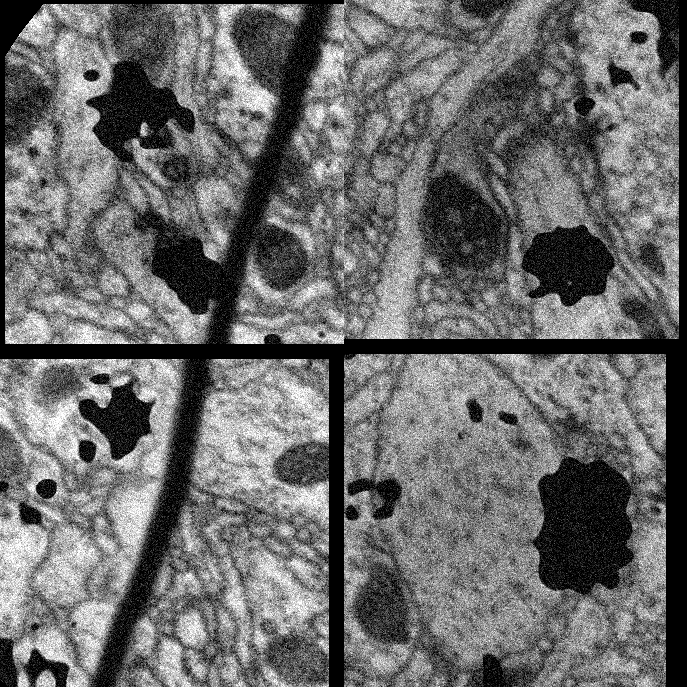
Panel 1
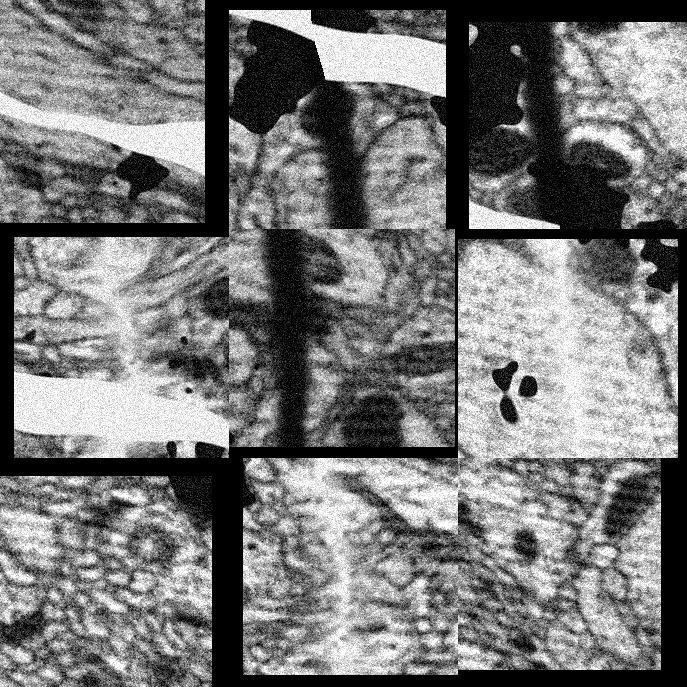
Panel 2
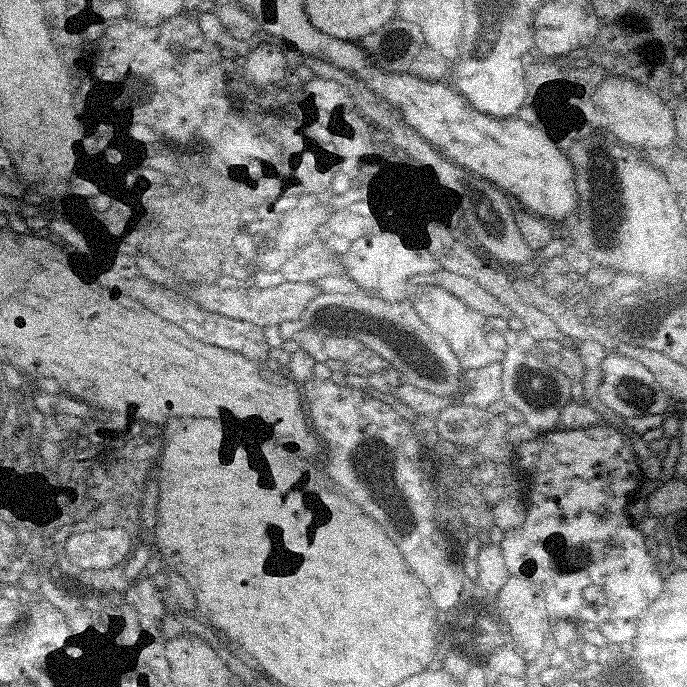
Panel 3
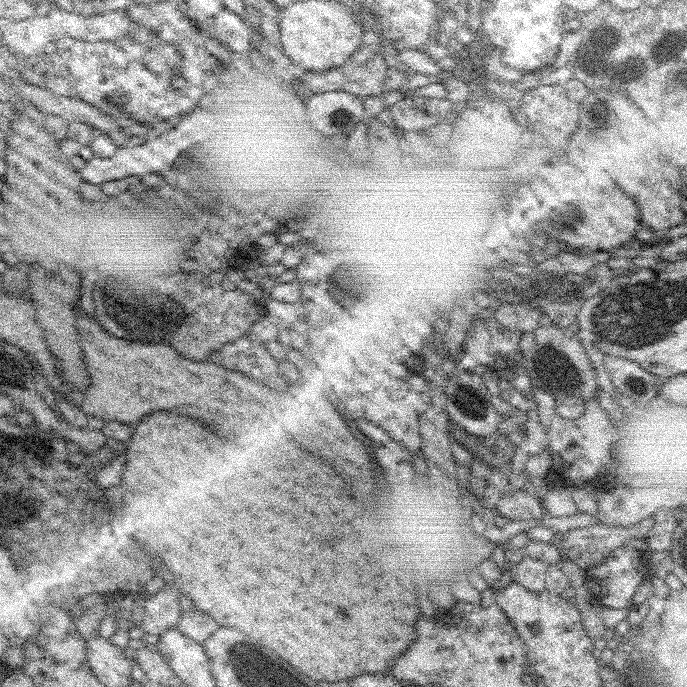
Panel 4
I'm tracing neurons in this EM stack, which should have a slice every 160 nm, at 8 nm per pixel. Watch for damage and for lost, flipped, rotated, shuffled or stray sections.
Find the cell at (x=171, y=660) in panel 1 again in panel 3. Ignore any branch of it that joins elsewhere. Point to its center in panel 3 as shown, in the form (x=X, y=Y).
(x=266, y=63)

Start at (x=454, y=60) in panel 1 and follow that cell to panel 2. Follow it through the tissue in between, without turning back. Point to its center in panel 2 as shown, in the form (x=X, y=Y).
(x=28, y=302)

